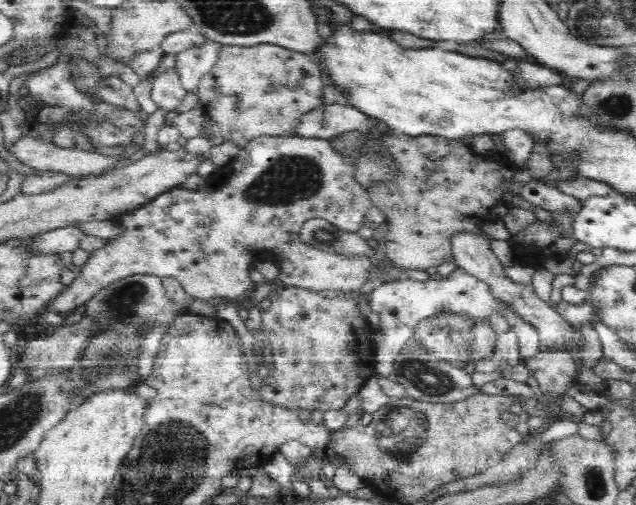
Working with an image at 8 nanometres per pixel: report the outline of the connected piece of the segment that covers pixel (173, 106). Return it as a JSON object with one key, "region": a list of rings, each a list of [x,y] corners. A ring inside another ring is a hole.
{"region":[[[169,69],[164,72],[153,83],[151,99],[161,112],[179,112],[179,106],[188,96],[188,93],[181,87],[181,81],[175,71]]]}

